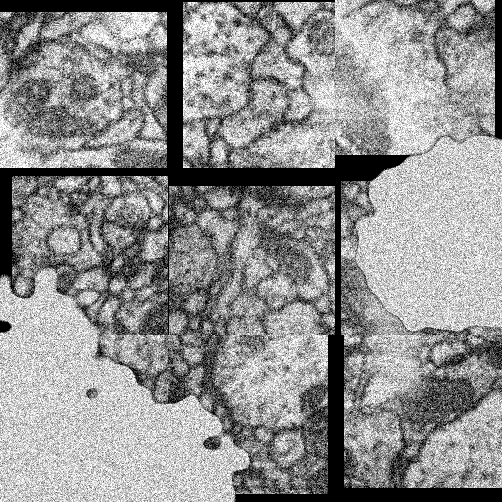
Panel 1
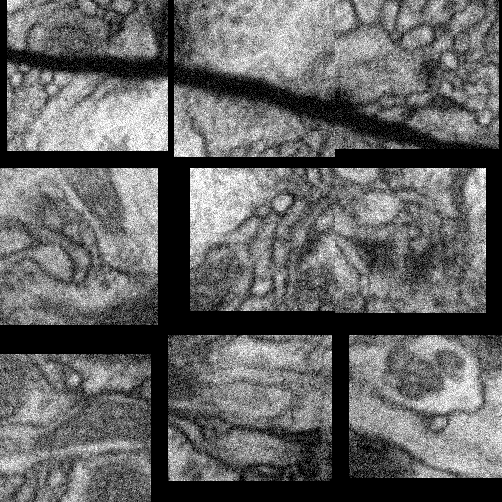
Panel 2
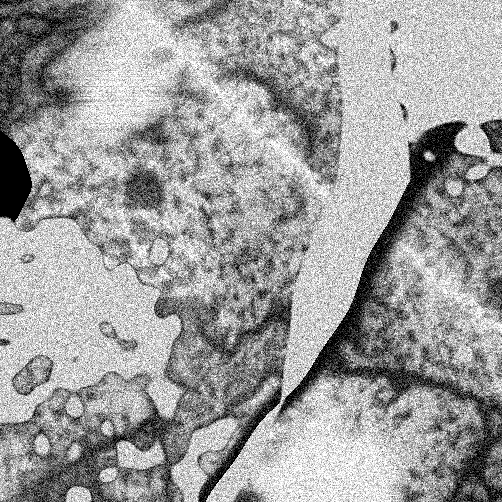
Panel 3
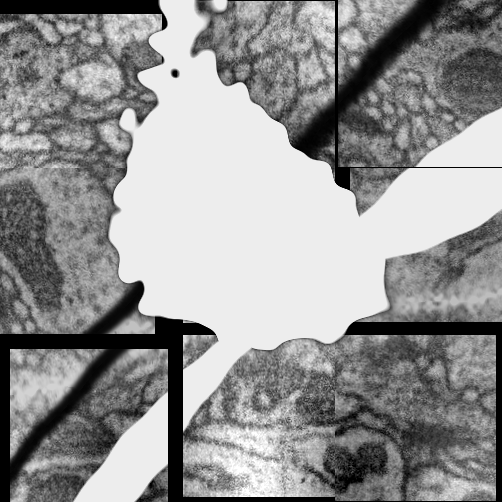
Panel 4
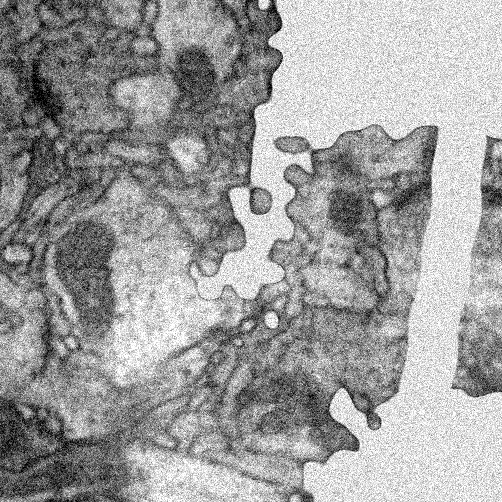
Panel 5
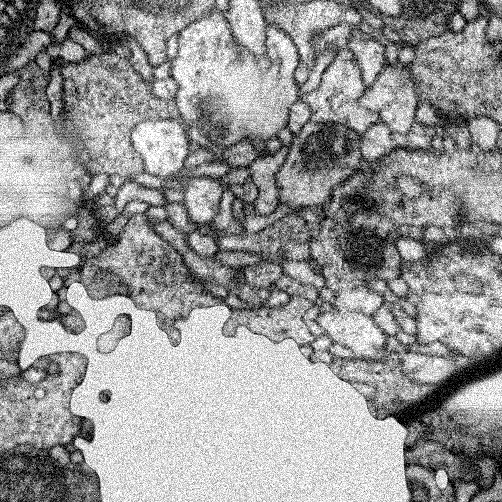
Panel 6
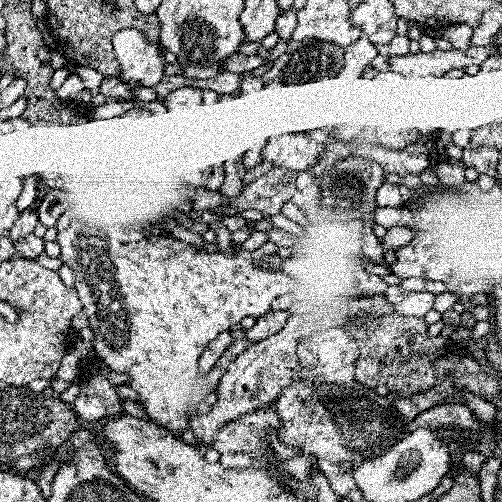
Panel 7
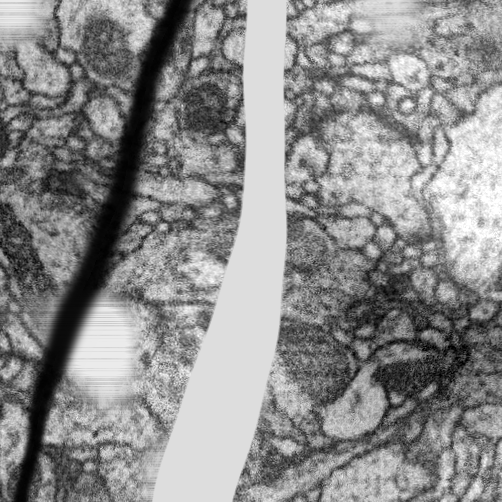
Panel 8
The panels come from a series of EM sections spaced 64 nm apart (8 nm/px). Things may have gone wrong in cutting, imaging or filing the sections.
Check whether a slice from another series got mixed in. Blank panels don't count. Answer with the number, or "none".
3

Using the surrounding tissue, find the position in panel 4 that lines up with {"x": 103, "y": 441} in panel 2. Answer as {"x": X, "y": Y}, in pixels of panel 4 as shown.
{"x": 49, "y": 458}

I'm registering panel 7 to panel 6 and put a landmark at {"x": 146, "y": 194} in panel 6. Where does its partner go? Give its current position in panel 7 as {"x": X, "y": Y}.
{"x": 126, "y": 94}

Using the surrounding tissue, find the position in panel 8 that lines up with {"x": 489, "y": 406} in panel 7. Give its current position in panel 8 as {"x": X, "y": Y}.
{"x": 429, "y": 346}

